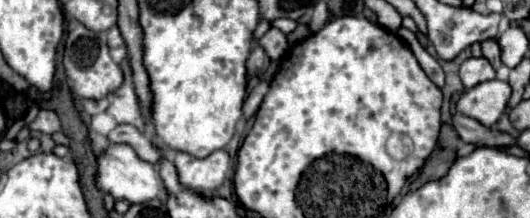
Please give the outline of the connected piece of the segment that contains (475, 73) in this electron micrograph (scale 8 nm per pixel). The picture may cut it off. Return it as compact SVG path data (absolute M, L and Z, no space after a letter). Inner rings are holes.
M468 58L460 66L460 78L462 78L464 88L470 90L480 82L494 80L496 72L494 72L494 68L490 66L490 62L486 58Z

